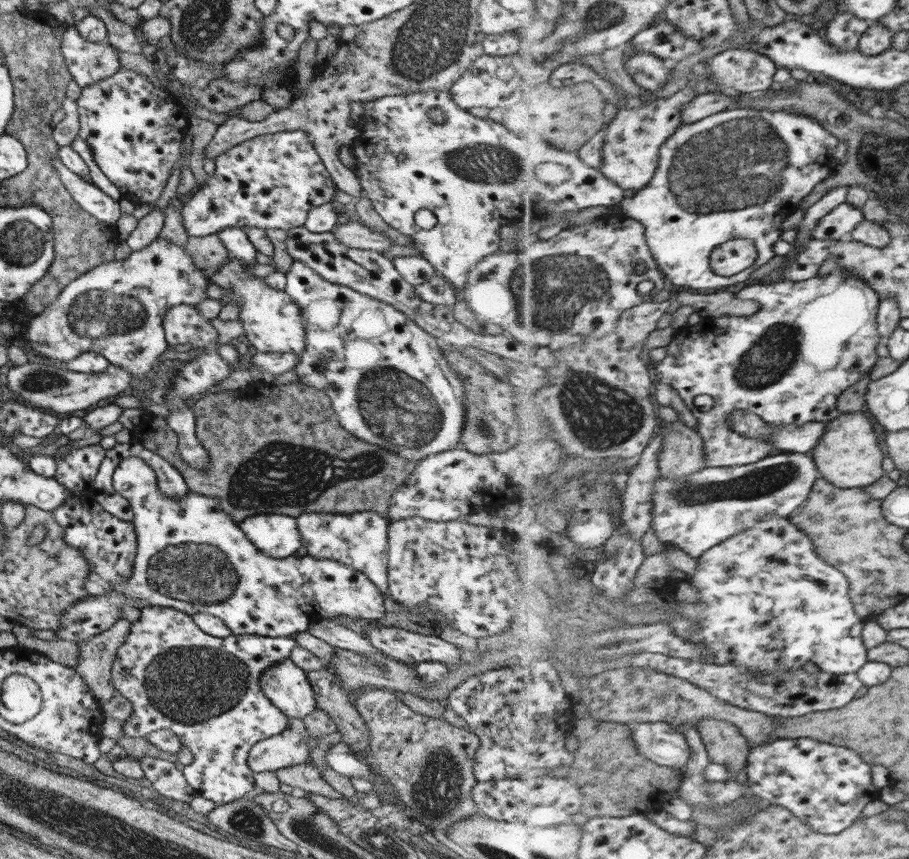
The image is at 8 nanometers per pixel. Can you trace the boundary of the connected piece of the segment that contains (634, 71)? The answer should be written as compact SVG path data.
M643 51L626 58L624 68L636 84L650 92L663 90L669 78L663 59Z

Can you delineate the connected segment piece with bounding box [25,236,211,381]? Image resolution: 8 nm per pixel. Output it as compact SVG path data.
M160 236L154 241L151 241L145 249L139 251L131 251L130 255L121 261L105 262L80 274L77 278L74 278L71 282L68 282L62 291L56 296L56 299L47 305L35 318L27 324L25 330L25 338L29 343L30 350L34 350L36 354L40 356L46 356L46 358L54 359L59 364L64 364L68 360L77 358L81 353L99 353L109 363L119 368L124 368L127 374L135 377L135 379L141 381L143 376L151 374L151 366L156 362L157 356L159 356L166 348L166 342L164 341L164 332L162 329L163 313L170 306L176 304L194 305L196 302L203 300L206 296L205 287L210 284L209 276L204 275L205 272L193 266L191 257L184 250L184 245L177 246Z

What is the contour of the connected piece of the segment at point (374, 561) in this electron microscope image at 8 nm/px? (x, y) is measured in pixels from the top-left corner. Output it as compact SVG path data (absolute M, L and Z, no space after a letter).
M375 512L355 513L301 513L295 517L306 555L335 560L335 562L362 572L381 594L388 593L387 586L387 535L388 520Z

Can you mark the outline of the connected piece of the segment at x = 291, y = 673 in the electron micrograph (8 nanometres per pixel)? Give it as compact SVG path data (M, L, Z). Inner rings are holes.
M289 658L276 662L260 676L263 694L288 718L306 717L316 708L316 700L306 671Z

